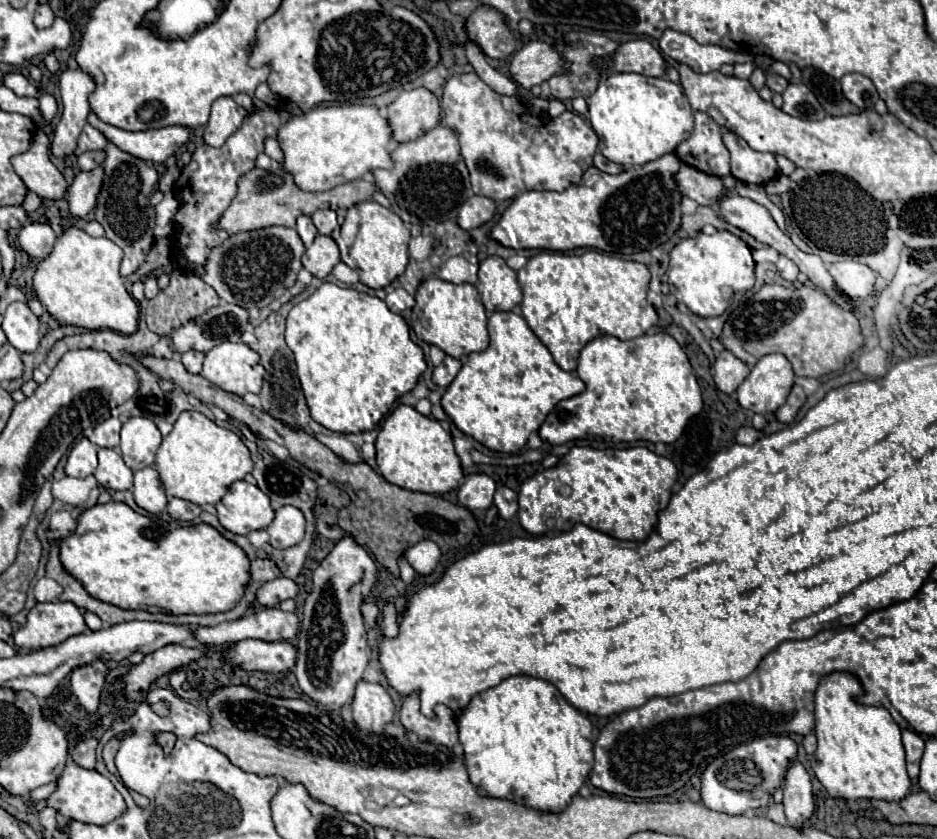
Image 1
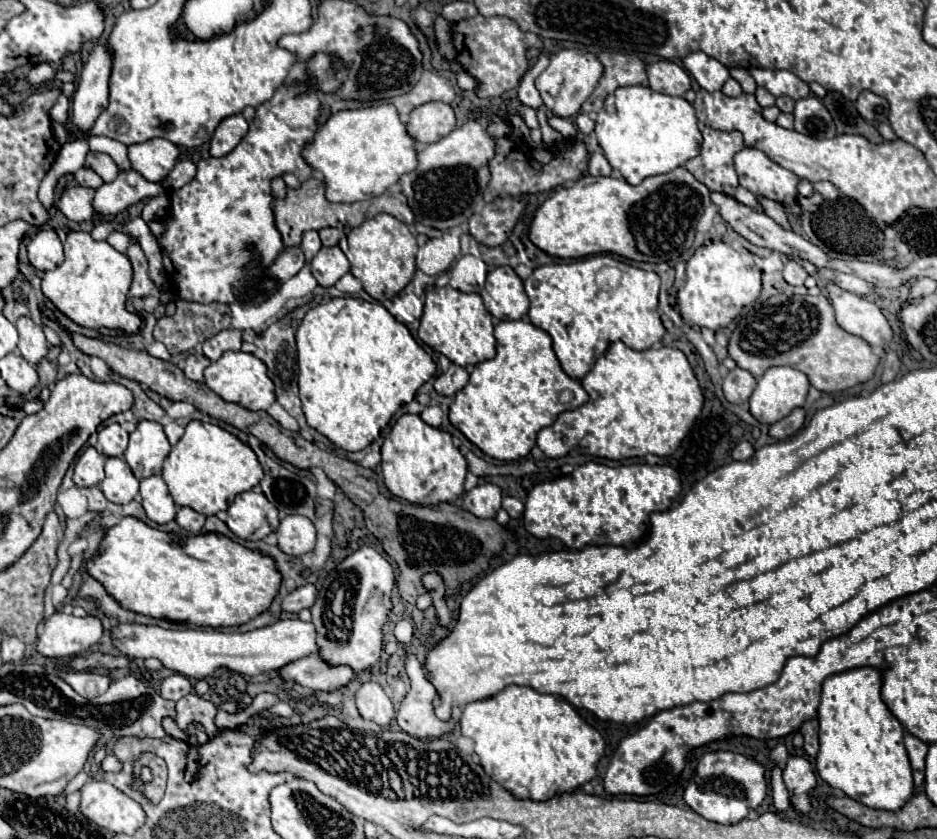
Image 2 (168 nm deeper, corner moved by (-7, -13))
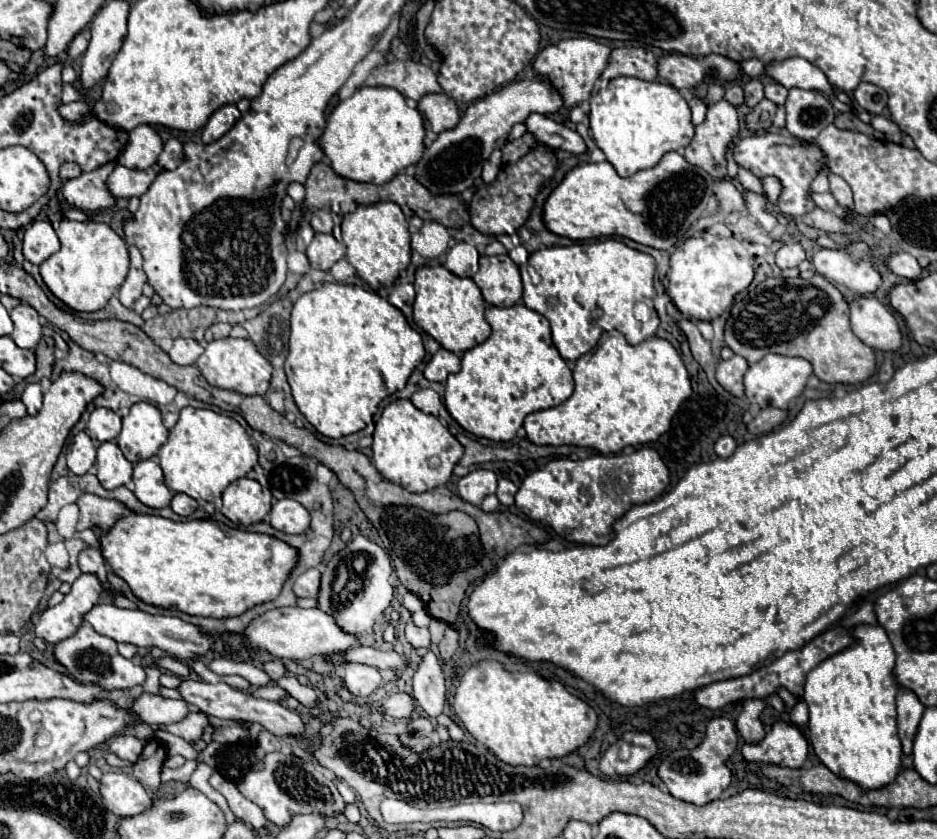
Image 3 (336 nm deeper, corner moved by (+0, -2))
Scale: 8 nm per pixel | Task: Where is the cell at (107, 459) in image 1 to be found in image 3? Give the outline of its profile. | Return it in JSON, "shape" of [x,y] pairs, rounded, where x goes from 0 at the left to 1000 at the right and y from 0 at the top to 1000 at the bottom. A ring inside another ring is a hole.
{"shape":[[[120,526],[105,533],[102,545],[102,569],[111,583],[126,583],[141,573],[141,552],[130,542],[128,533]]]}

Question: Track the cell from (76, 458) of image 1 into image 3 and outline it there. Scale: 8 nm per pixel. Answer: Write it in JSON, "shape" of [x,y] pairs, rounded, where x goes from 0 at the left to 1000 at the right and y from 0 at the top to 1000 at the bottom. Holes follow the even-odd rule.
{"shape":[[[90,514],[81,516],[77,521],[77,528],[75,528],[75,535],[70,540],[70,552],[73,552],[73,559],[81,566],[90,566],[94,564],[94,559],[100,554],[102,549],[102,535],[105,535],[105,528],[100,523],[96,523]]]}

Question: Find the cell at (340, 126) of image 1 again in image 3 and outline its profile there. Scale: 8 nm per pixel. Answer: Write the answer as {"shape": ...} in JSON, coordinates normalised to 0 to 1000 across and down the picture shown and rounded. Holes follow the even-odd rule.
{"shape":[[[384,104],[376,116],[363,120],[348,144],[346,159],[337,166],[337,173],[352,190],[352,199],[359,209],[384,218],[412,218],[425,204],[442,197],[453,180],[453,144],[444,130],[438,130],[431,116],[416,104]]]}

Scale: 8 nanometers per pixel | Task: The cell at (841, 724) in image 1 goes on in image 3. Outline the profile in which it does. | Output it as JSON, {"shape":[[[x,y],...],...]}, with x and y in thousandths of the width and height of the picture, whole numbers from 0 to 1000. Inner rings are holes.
{"shape":[[[916,745],[911,750],[916,766],[879,785],[862,805],[858,816],[858,836],[864,845],[864,886],[873,905],[899,928],[905,928],[922,943],[946,938],[956,928],[963,912],[963,888],[956,869],[956,814],[952,807],[956,778],[946,752],[939,745]]]}

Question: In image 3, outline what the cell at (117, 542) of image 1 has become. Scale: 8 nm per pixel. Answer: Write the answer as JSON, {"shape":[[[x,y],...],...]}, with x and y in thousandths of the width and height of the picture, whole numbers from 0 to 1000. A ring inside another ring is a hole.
{"shape":[[[137,611],[128,616],[115,635],[107,640],[109,664],[120,676],[122,685],[130,688],[141,707],[158,721],[190,726],[201,733],[216,735],[252,735],[260,728],[297,712],[309,678],[316,673],[316,654],[295,640],[256,633],[248,628],[233,628],[222,619],[184,621],[169,614]]]}

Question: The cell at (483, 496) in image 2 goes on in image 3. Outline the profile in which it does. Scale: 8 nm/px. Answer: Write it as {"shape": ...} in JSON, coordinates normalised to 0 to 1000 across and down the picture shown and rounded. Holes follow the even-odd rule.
{"shape":[[[508,559],[508,561],[499,564],[497,569],[493,569],[487,580],[489,580],[489,590],[495,597],[499,597],[504,602],[512,602],[517,592],[521,592],[529,585],[529,566],[519,559]]]}

